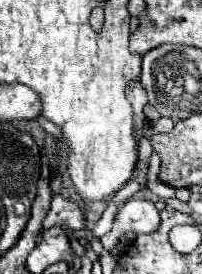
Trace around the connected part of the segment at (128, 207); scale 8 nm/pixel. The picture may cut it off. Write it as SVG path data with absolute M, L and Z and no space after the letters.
M128 199L120 209L112 231L102 237L102 247L104 251L112 251L122 233L136 233L136 235L152 233L158 229L158 225L160 225L160 211L154 207L152 201Z

